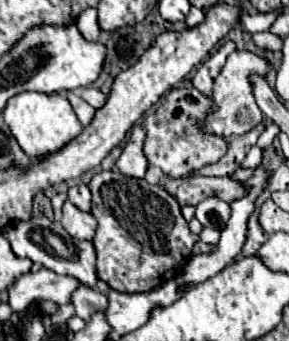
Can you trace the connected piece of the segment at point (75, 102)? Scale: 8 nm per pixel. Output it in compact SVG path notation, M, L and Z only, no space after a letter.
M66 92L66 98L70 100L70 104L72 104L72 108L74 108L76 116L78 116L78 120L80 120L84 126L88 126L88 124L92 122L92 118L94 118L96 108L92 108L88 102L84 102L84 100L80 98L80 94L76 94L76 92Z

